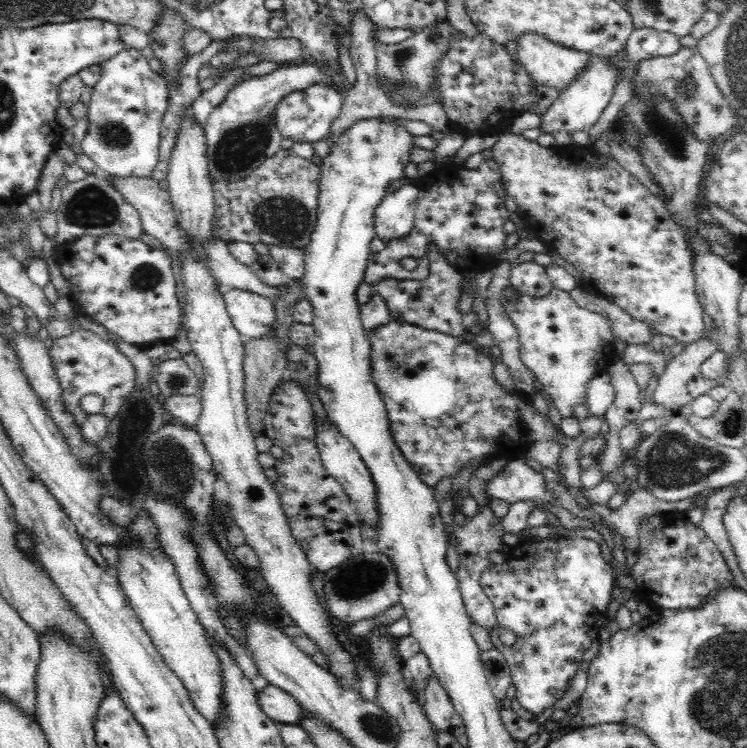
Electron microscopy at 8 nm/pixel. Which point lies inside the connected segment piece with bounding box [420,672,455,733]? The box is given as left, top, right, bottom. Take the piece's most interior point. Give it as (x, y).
(438, 707)

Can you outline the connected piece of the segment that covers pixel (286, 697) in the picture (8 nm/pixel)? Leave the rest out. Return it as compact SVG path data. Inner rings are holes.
M266 685L256 691L256 702L264 715L268 716L275 723L284 725L299 725L302 720L302 708L297 700L290 696L285 690L274 685Z

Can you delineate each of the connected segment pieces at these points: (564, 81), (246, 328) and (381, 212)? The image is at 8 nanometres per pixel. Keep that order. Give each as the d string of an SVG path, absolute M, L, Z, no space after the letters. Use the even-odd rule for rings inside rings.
M535 32L520 34L516 38L515 44L517 45L519 62L524 65L533 84L539 89L543 87L558 91L565 90L568 84L572 84L572 80L576 80L576 74L580 74L588 66L588 60L590 60L589 54L574 48L560 46Z
M236 289L222 295L227 313L244 341L266 338L272 334L272 326L276 322L272 300Z
M409 182L387 194L375 208L375 235L384 243L409 236L414 229L419 188Z

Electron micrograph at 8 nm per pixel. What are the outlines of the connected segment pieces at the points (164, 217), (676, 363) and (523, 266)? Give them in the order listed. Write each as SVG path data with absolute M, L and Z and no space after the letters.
M104 175L104 179L108 179L108 183L112 187L116 187L116 191L120 191L124 195L124 199L128 201L128 204L134 206L139 212L143 224L142 231L160 241L164 248L170 251L182 252L184 248L188 248L193 244L193 242L187 242L189 238L187 238L184 230L179 228L176 221L176 211L172 206L169 192L160 188L158 181L152 177L116 178L108 175Z
M702 338L693 343L689 343L683 348L683 351L667 361L667 368L659 378L658 386L652 394L652 400L650 402L660 406L664 406L669 412L670 409L682 408L684 405L690 404L696 396L707 393L714 385L715 382L704 379L702 377L700 368L702 362L706 360L712 353L716 352L717 348L713 340L709 338Z
M534 260L512 265L509 270L509 284L519 294L536 298L548 296L548 292L553 288L546 274L546 267Z

